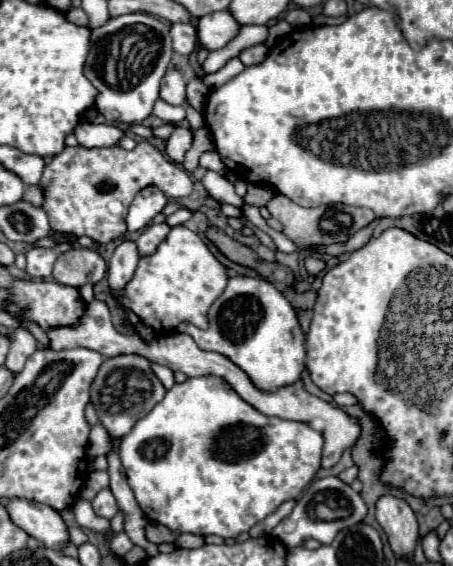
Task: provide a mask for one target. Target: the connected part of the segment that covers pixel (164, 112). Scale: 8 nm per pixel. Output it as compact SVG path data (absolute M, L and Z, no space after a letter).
M157 99L155 107L153 107L153 115L167 121L167 123L181 123L185 119L185 109L169 105L163 99Z

